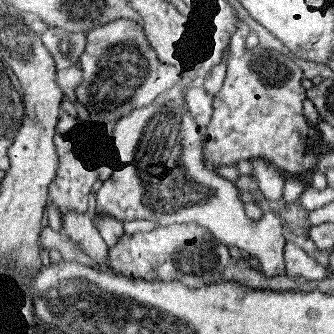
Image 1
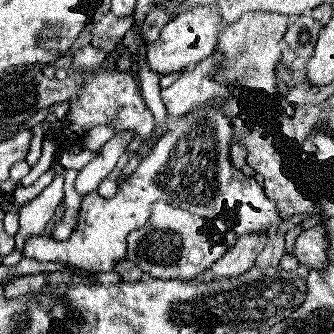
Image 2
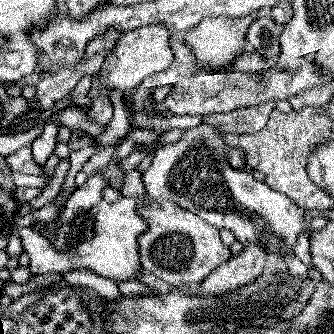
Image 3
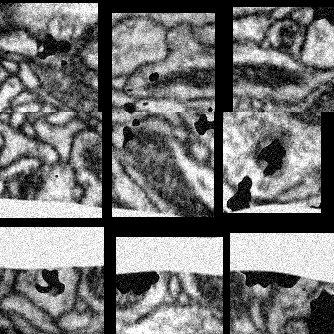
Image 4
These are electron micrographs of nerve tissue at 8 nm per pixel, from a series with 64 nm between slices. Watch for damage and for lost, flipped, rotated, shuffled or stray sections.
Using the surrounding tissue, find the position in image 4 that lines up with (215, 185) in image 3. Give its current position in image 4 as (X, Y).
(163, 160)

